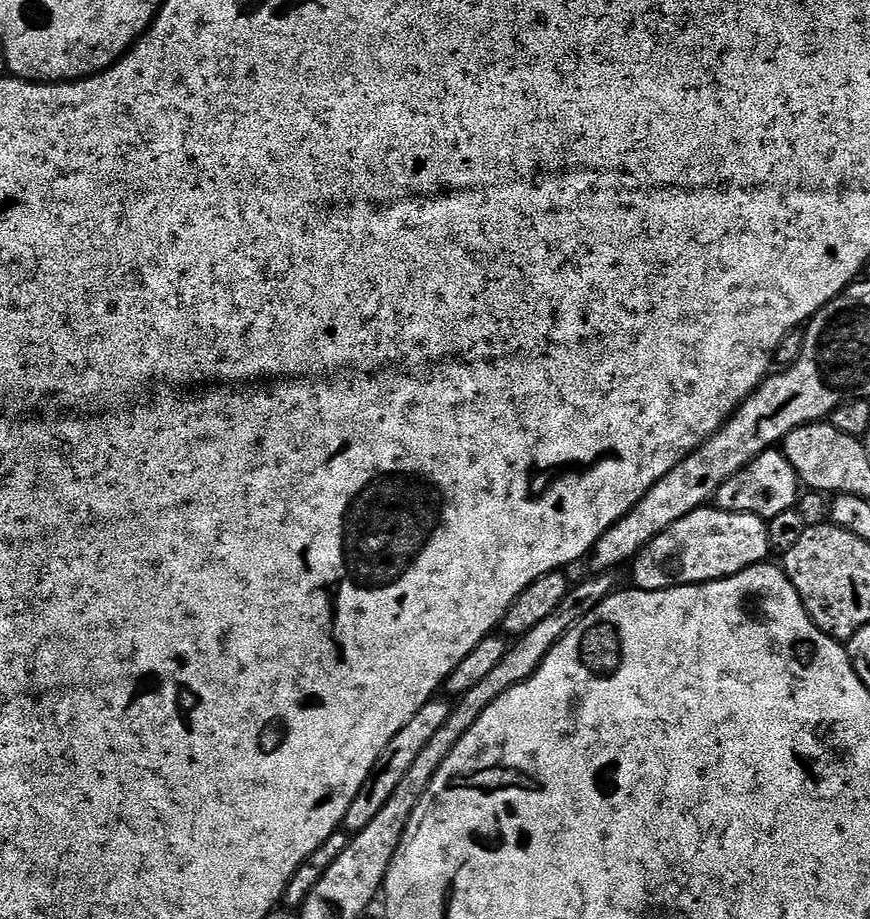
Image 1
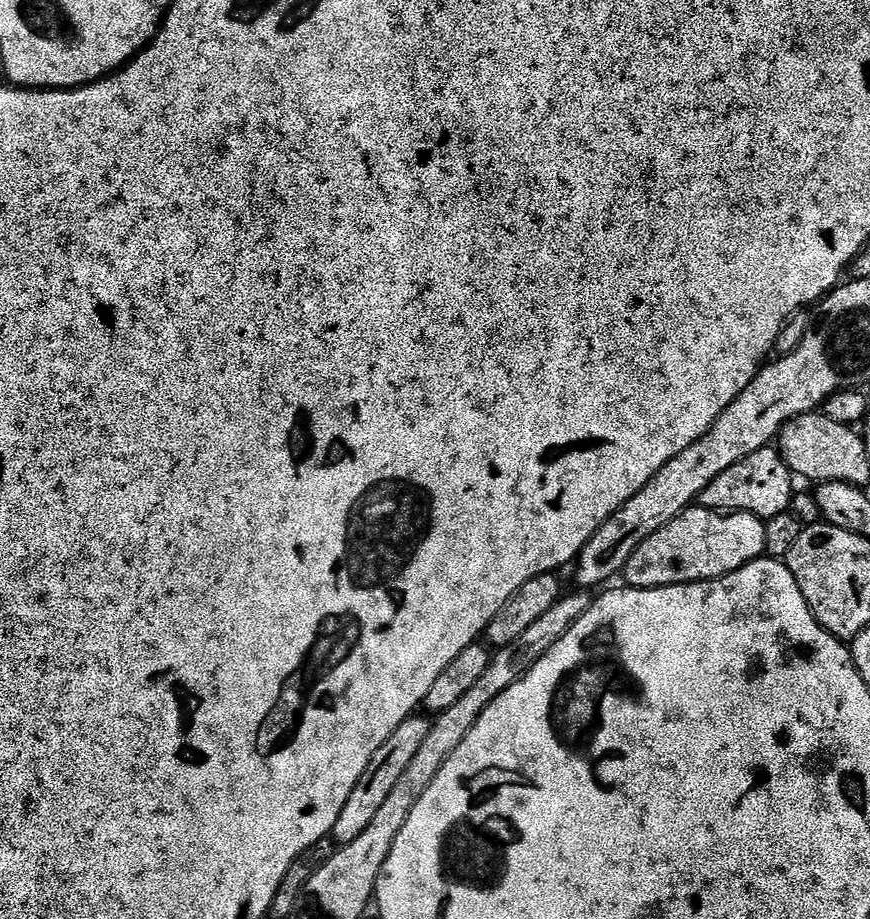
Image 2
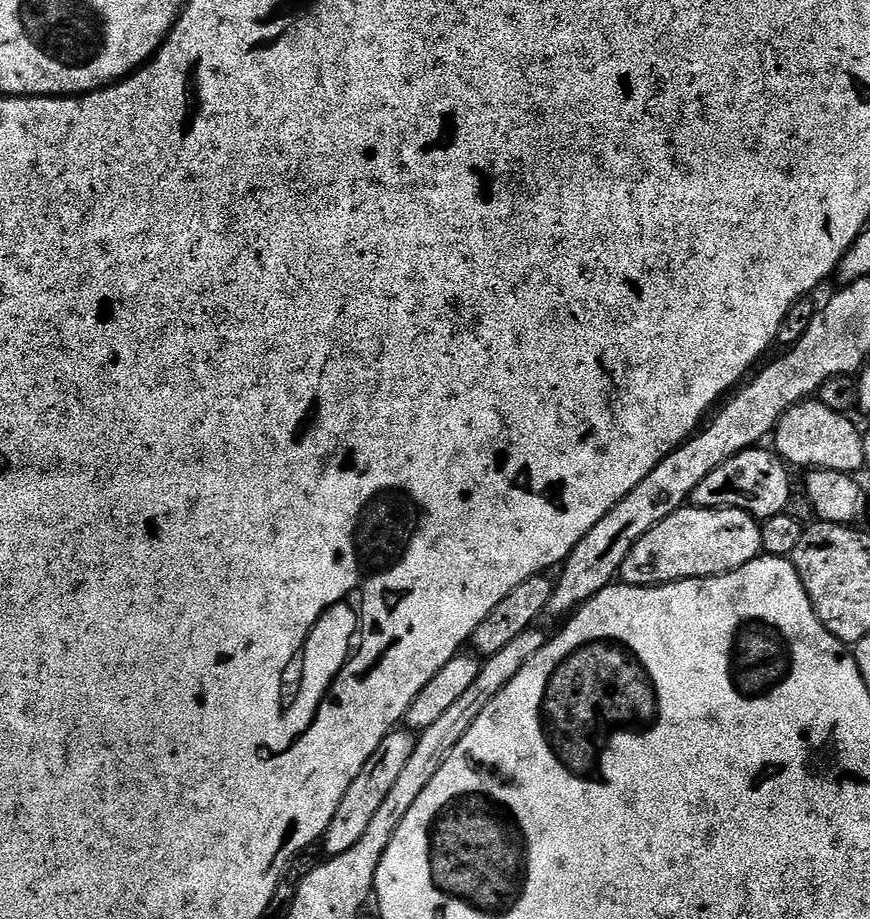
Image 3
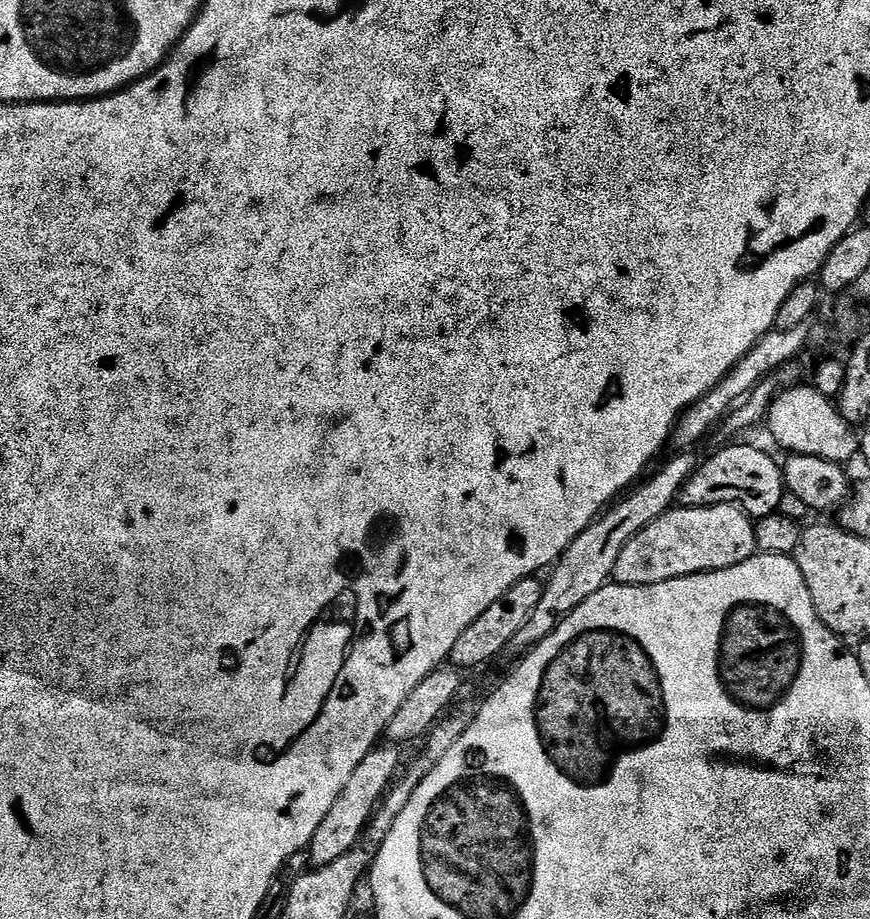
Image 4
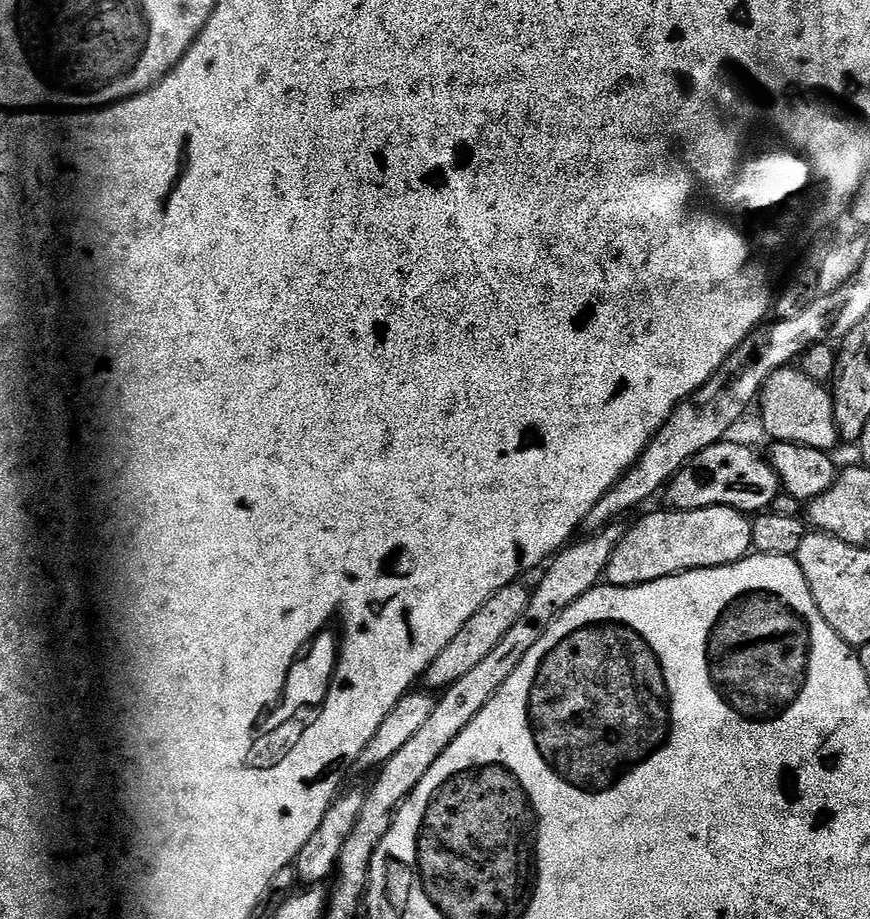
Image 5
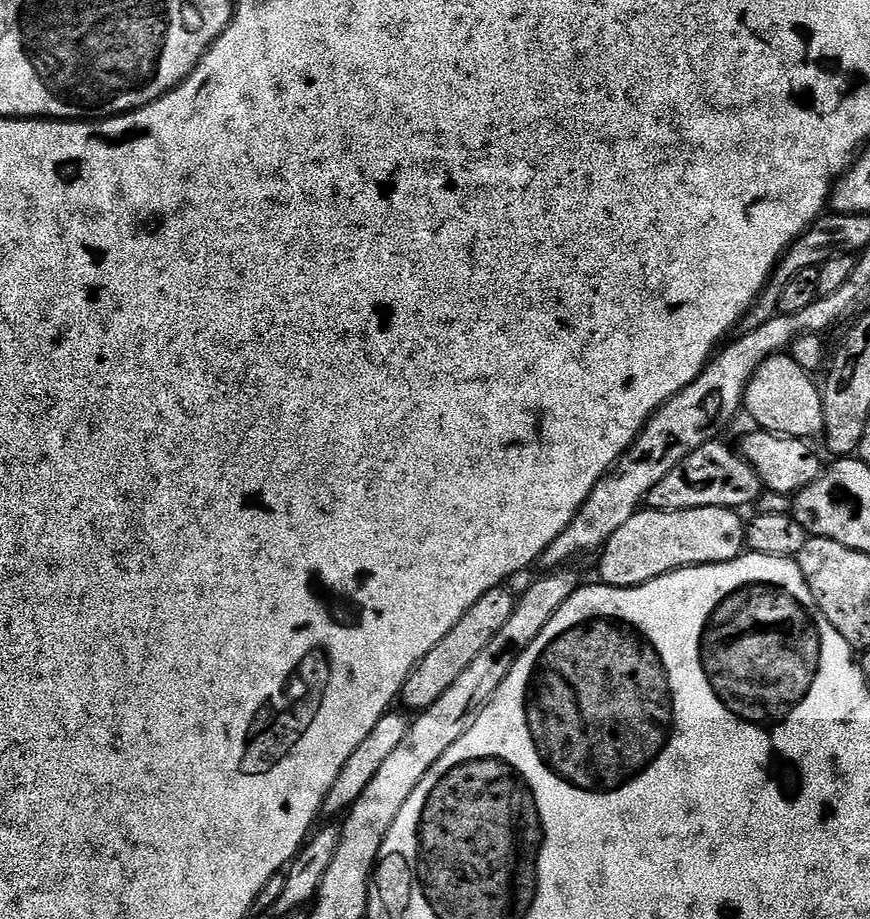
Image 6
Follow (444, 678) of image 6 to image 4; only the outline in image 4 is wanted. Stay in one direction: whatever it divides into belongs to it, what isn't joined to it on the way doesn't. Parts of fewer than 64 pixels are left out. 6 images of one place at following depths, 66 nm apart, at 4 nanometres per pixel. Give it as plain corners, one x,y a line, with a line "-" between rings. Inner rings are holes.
535,578
510,586
510,590
506,590
506,594
502,594
502,598
494,602
494,606
489,606
471,626
466,626
462,638
454,642
451,663
461,670
469,670
468,668
480,668
483,664
498,659
504,651
507,653
514,642
514,634
518,634
518,630
522,630
522,626
530,622
534,610
538,610
538,601
542,599
543,589
543,583

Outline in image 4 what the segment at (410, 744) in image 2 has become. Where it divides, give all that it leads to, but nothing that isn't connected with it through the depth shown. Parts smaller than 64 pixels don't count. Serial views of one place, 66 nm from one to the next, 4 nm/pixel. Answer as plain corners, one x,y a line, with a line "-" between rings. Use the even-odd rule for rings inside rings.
396,746
384,747
373,748
370,754
366,754
366,758
362,758
362,762
358,762
358,770
354,770
354,774
350,774
342,794
338,794
334,806
330,806
326,818
322,818
318,830
314,830
314,838
308,843
306,851
309,861
315,867
321,868
334,862
334,858
342,858
342,854
346,854
363,840
364,831
367,830
368,823
372,821
372,815
376,813
381,800
401,771
401,749

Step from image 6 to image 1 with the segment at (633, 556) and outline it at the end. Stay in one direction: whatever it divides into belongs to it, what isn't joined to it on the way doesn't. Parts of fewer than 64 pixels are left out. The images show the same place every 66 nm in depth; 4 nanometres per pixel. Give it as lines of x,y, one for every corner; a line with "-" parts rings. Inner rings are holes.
705,506
694,510
694,514
686,514
686,518
678,518
674,526
666,526
662,534
658,534
631,561
632,580
642,592
657,592
667,588
681,588
684,584
705,584
711,580
721,580
727,576
738,574
744,568
755,564
763,564
769,559
768,525
765,520
754,514
745,512
724,512
715,506

